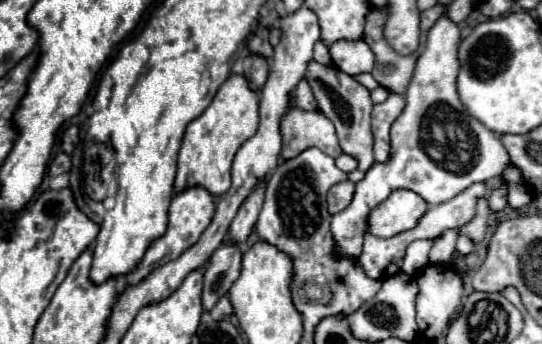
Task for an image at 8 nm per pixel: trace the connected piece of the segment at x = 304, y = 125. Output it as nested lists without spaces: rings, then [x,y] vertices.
[[[288,107],[280,121],[282,135],[282,159],[294,159],[302,151],[310,147],[318,147],[322,153],[330,157],[340,157],[342,149],[338,145],[338,137],[334,125],[322,111],[302,111],[300,107]]]

